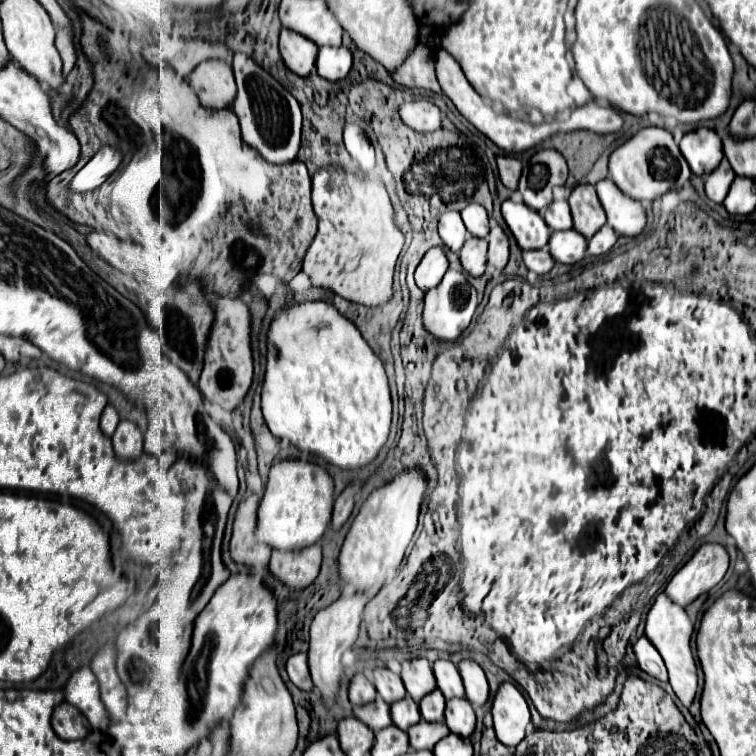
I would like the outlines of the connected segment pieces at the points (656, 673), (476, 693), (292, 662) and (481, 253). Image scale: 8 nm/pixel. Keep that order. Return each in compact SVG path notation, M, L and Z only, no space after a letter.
M641 636L635 644L633 644L639 668L643 672L647 672L651 678L659 680L659 682L667 682L669 676L665 672L665 664L661 660L661 654L657 652L657 648L653 648L653 644L649 642L647 636Z
M465 660L459 664L459 672L465 684L465 698L473 704L473 708L483 706L489 698L489 682L481 666L473 660Z
M299 652L299 654L295 654L287 660L287 674L299 690L305 690L305 692L313 690L313 682L311 682L311 676L309 676L309 666L307 666L307 654L305 652Z
M471 236L467 240L467 244L461 248L459 256L461 256L463 268L471 276L481 276L485 272L485 264L487 264L487 240Z

